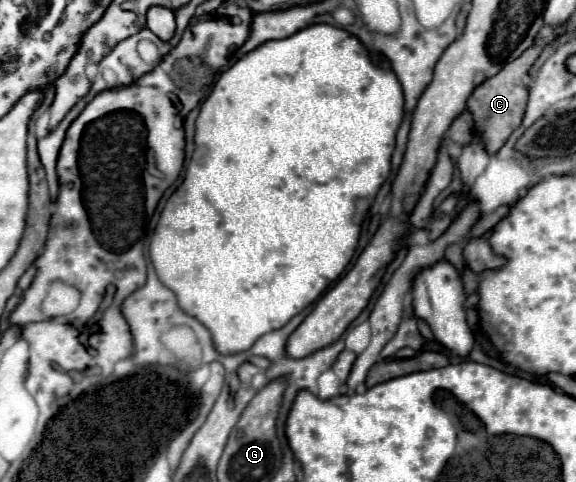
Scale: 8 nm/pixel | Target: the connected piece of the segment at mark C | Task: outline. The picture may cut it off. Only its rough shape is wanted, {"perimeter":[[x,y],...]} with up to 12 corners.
{"perimeter":[[550,27],[468,97],[476,131],[494,155],[520,125],[528,99],[522,75],[542,47]]}

